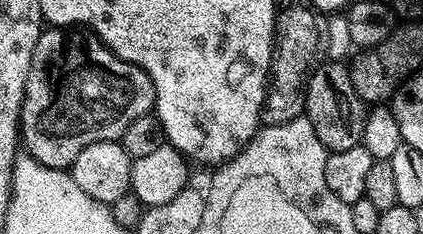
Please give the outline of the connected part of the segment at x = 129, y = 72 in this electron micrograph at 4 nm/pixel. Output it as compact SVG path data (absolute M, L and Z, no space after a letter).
M46 29L43 30L40 41L36 41L36 49L32 53L32 65L28 69L28 81L24 89L24 101L22 102L22 122L20 124L20 143L24 148L25 154L31 155L40 165L49 167L69 168L71 163L76 161L76 157L88 145L108 141L109 139L121 140L124 129L136 121L136 117L144 117L151 114L154 110L154 83L151 81L148 73L112 53L98 40L98 36L93 33L87 33L82 29Z

